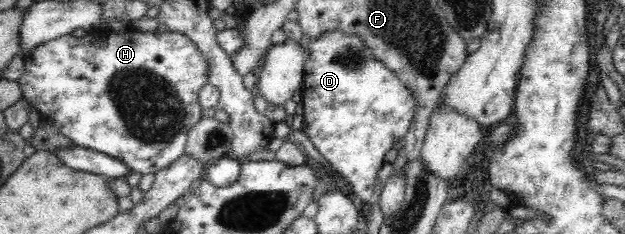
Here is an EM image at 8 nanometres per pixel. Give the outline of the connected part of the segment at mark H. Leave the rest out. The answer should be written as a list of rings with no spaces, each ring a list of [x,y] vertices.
[[[129,25],[123,32],[104,31],[97,28],[96,33],[86,34],[86,37],[72,37],[72,34],[61,35],[56,39],[48,40],[46,43],[37,45],[24,58],[24,73],[21,74],[17,82],[20,84],[23,97],[27,99],[30,106],[37,109],[42,120],[54,125],[63,136],[74,142],[74,145],[94,151],[100,151],[126,162],[132,171],[146,175],[146,173],[156,173],[158,170],[168,167],[181,155],[184,155],[186,139],[188,133],[201,121],[202,106],[198,99],[200,89],[208,84],[208,61],[204,54],[200,52],[200,47],[196,41],[180,31],[168,30],[160,33],[158,31],[144,31]]]

